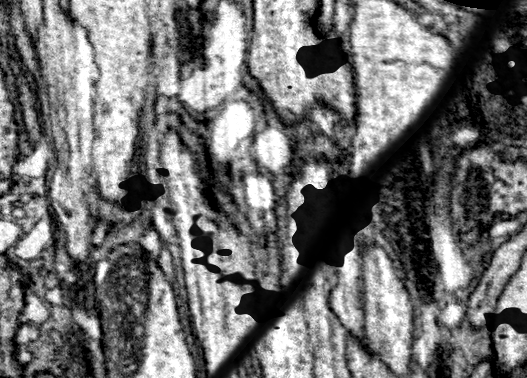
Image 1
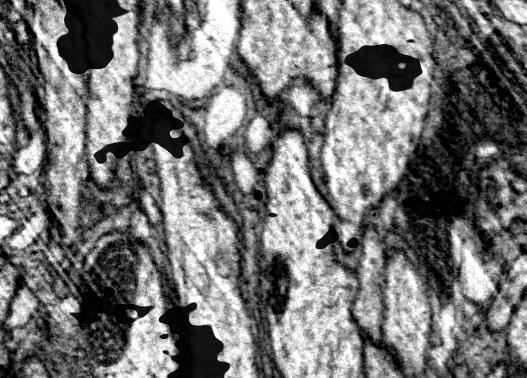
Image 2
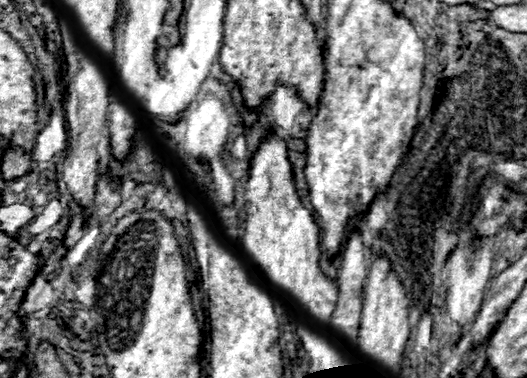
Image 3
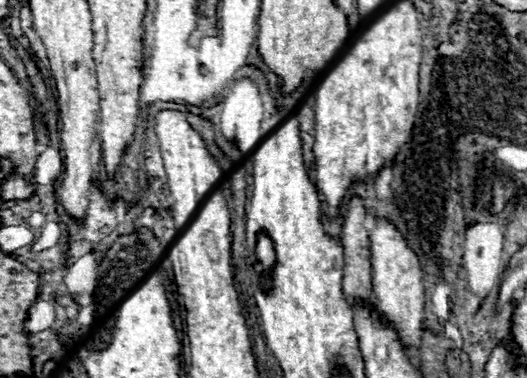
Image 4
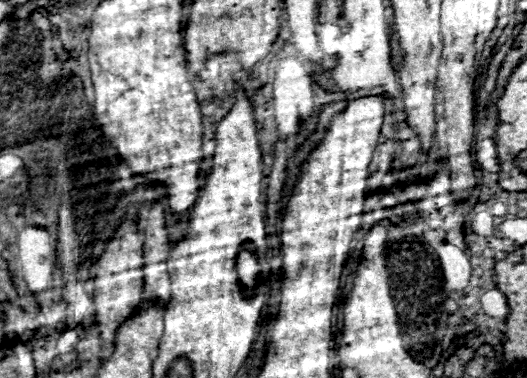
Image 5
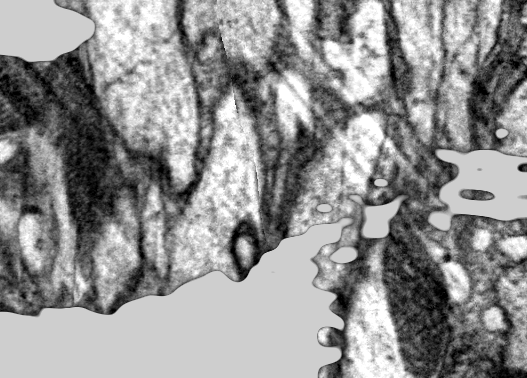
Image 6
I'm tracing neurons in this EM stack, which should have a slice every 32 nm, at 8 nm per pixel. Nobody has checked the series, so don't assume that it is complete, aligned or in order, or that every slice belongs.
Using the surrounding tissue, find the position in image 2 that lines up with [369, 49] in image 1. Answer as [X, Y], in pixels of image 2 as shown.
[353, 38]

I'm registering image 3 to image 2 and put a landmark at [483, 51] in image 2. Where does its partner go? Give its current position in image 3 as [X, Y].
[473, 60]

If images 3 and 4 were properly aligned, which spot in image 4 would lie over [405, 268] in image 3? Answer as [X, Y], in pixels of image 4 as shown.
[413, 243]

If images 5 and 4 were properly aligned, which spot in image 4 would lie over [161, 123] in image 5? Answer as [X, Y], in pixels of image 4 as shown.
[355, 114]

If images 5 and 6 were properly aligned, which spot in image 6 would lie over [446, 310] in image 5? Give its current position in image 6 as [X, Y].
[448, 326]

